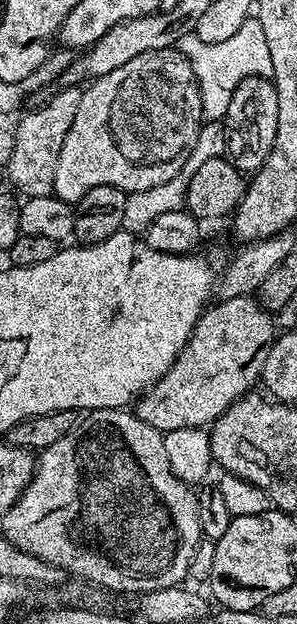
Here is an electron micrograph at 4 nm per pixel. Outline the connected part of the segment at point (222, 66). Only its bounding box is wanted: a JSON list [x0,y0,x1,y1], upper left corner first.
[177,18,273,121]

